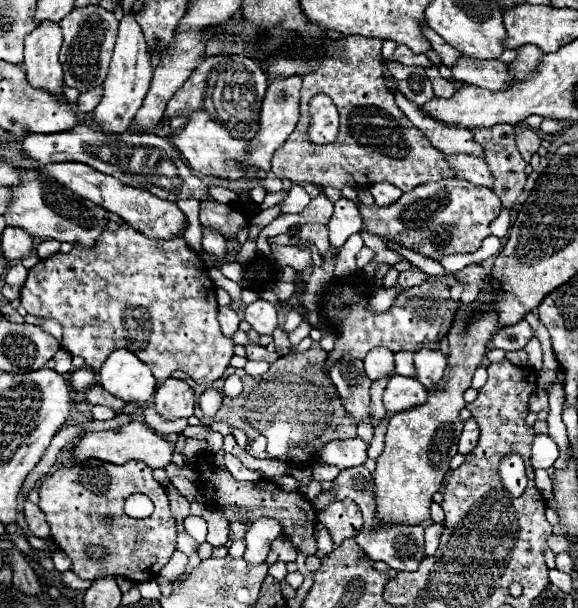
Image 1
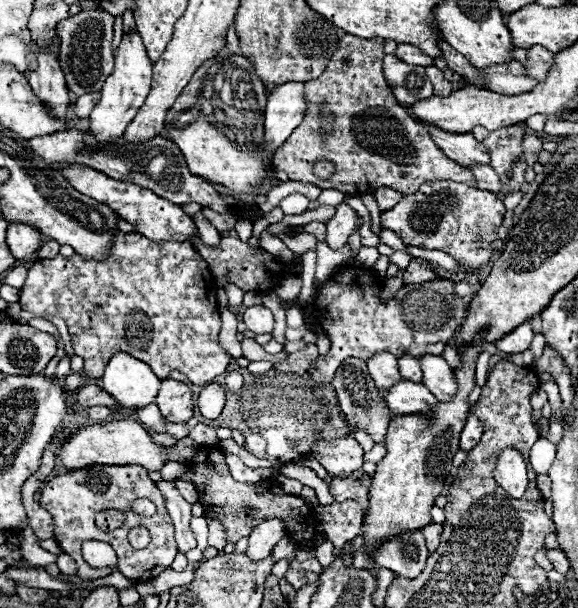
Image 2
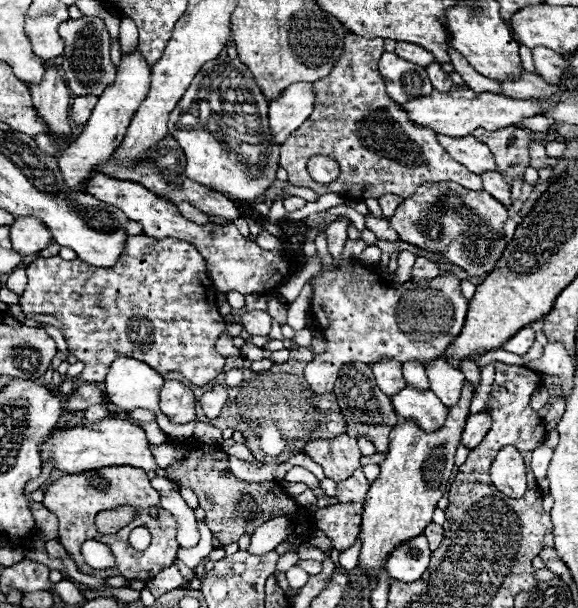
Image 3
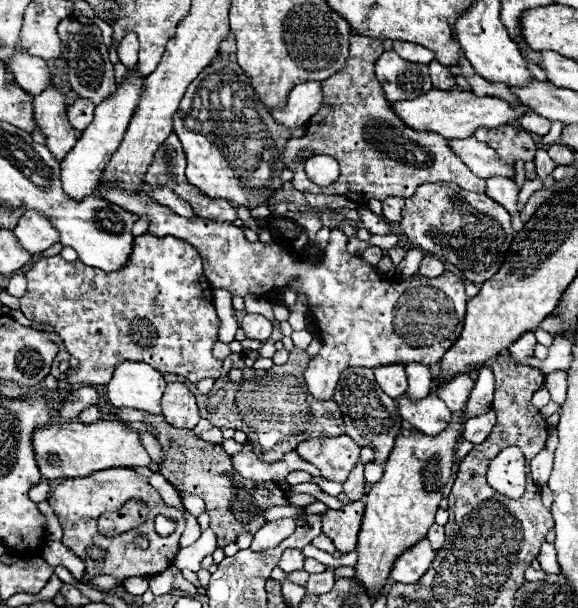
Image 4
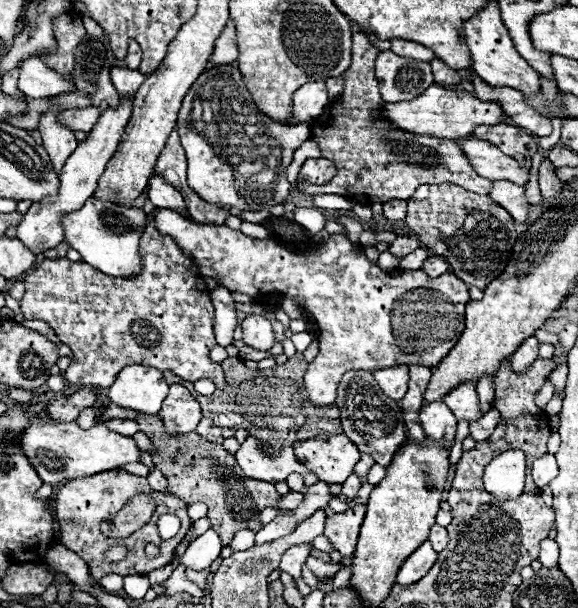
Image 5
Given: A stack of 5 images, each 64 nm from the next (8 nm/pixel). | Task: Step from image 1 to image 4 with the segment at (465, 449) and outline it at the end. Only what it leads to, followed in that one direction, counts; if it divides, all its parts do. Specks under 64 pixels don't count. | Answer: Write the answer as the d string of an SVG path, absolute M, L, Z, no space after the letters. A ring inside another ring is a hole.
M492 410L482 414L482 416L468 418L466 424L464 424L464 438L470 440L472 444L482 444L490 436L494 422L496 422L496 414Z

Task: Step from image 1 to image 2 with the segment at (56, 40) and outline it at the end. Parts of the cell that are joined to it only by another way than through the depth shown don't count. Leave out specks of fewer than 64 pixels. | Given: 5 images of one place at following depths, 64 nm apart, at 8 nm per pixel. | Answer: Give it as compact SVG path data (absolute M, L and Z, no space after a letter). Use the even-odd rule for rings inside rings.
M32 42L32 50L38 58L36 72L28 74L28 82L40 102L50 106L50 114L58 114L58 118L66 118L66 110L70 104L68 88L64 82L64 74L58 66L58 52L40 52Z

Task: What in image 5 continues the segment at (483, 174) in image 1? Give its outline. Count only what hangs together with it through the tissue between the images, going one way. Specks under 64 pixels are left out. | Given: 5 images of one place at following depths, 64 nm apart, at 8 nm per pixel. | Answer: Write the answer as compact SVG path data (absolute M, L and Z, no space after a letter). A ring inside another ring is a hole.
M494 182L494 188L490 192L490 198L498 202L504 210L510 212L510 216L518 224L526 224L528 220L528 200L524 196L524 188L512 182Z

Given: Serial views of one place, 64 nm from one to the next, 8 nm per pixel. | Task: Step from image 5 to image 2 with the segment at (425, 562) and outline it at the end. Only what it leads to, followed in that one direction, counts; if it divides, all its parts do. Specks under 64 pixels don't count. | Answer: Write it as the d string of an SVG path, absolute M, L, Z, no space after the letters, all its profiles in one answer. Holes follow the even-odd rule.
M416 530L384 542L378 548L378 554L374 554L374 562L392 570L400 578L416 578L424 570L428 556L430 552L426 548L424 534L422 530Z

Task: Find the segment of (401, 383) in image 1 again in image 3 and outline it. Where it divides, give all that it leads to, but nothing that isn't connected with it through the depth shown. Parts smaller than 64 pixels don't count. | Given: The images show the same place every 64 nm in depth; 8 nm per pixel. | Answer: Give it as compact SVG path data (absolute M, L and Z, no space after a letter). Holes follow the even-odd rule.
M410 386L392 396L392 404L398 416L414 418L422 430L438 430L446 420L446 406L436 398L436 394L418 392Z

